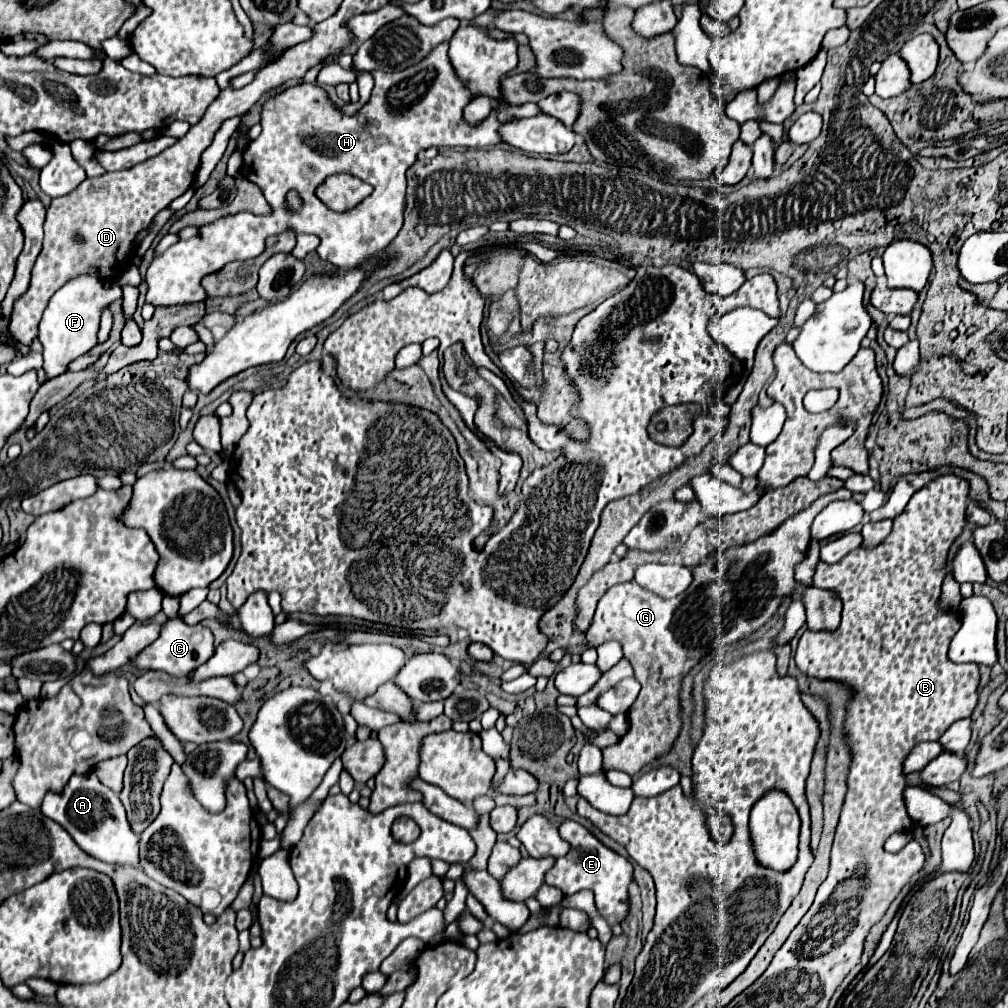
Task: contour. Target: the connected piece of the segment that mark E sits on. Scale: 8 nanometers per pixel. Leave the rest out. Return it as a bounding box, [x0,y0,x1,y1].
[545,819,633,921]

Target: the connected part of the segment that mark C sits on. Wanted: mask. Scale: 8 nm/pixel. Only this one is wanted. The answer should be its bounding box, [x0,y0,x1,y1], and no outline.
[129,617,215,677]

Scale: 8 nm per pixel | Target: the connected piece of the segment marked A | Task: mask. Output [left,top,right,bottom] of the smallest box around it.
[41,771,141,869]

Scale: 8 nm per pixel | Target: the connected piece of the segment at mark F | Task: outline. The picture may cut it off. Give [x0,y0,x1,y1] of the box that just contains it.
[39,273,121,379]

